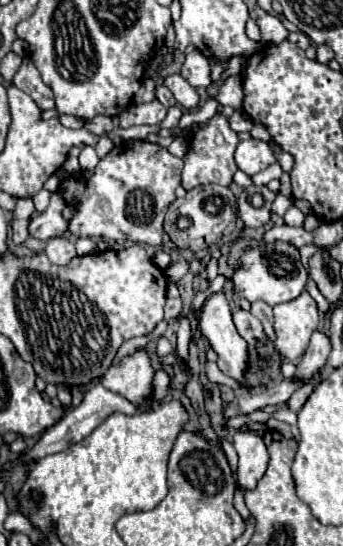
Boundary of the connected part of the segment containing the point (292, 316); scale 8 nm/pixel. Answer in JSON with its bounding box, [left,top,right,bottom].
[275,292,319,360]

